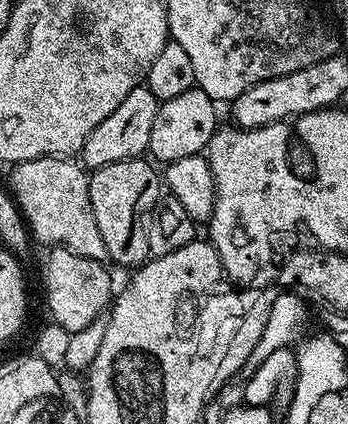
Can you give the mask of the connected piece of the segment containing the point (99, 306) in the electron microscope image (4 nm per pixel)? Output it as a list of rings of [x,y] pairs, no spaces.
[[[60,245],[50,251],[53,252],[45,259],[45,303],[53,314],[50,315],[52,322],[70,333],[84,329],[110,306],[114,291],[108,266],[94,259],[79,257]]]

